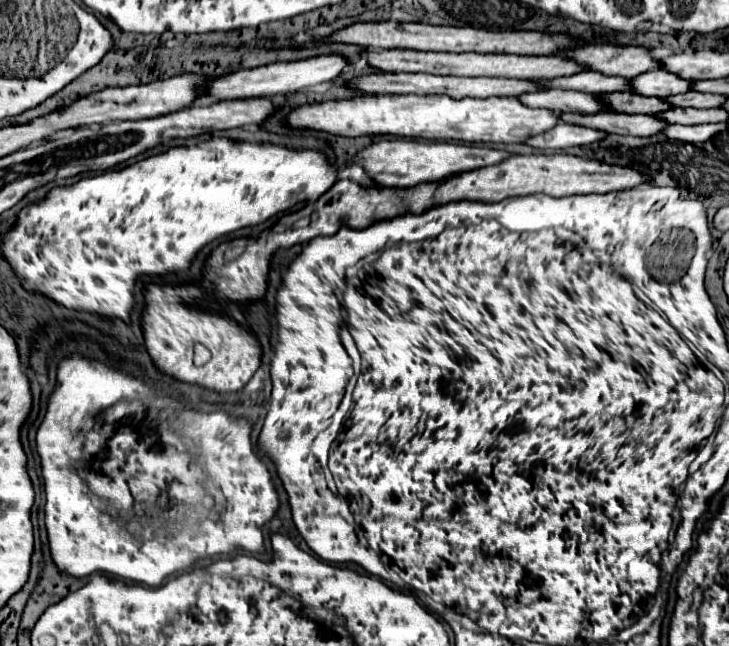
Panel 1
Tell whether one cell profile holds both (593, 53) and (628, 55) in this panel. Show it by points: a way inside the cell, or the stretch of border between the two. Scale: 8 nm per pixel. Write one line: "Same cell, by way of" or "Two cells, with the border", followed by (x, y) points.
Same cell, by way of (607, 55)

